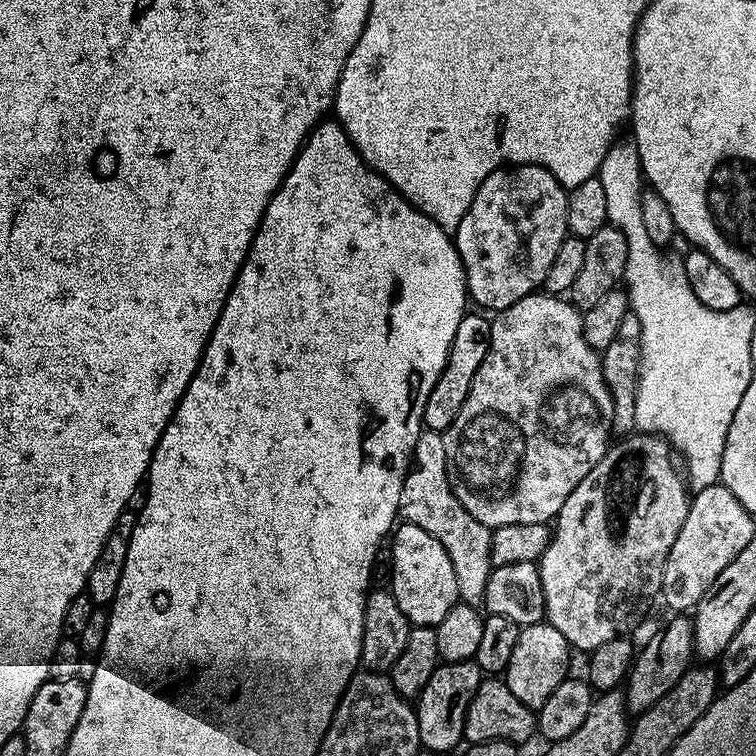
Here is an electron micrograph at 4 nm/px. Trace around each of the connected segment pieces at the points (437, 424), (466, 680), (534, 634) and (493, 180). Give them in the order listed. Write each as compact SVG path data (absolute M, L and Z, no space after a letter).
M476 310L469 311L462 318L462 322L458 322L458 330L448 351L446 366L438 382L434 382L434 390L430 390L430 398L426 398L424 428L427 431L443 434L454 422L454 418L458 418L458 410L462 410L462 402L466 402L466 394L470 394L470 382L474 382L474 374L478 374L478 366L482 366L486 358L486 350L490 350L491 329L491 319Z
M475 659L453 664L443 662L437 664L434 674L430 674L430 682L426 682L422 694L414 704L418 718L420 743L425 749L448 754L451 748L462 744L466 710L470 710L470 702L478 690L481 679L482 673Z
M541 621L523 626L520 629L517 645L514 646L513 657L507 664L504 681L511 693L519 701L533 710L539 710L546 698L554 692L554 688L567 679L568 664L572 654L571 645L552 624Z
M505 166L494 170L484 179L482 186L478 186L478 190L474 194L474 202L470 202L470 210L466 210L462 222L458 222L454 233L454 243L460 255L462 266L464 267L464 277L468 283L468 295L471 303L475 305L477 309L487 310L492 314L501 312L503 308L514 306L514 302L526 298L543 285L544 279L546 278L546 270L550 270L550 265L554 262L554 254L558 254L558 246L562 246L564 237L569 235L568 219L566 218L567 209L568 192L561 189L558 178L554 178L552 172L545 168L535 166Z

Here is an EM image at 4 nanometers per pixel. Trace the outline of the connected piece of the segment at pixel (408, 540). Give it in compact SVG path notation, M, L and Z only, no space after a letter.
M404 522L395 529L390 547L392 549L390 590L402 614L406 614L408 623L413 626L434 626L442 622L442 618L446 618L446 614L450 614L450 610L460 600L458 578L454 578L454 565L450 562L450 554L446 554L442 542L438 542L434 534L426 534L422 526Z

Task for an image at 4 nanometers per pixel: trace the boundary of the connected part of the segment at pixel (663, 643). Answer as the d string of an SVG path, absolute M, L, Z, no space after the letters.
M676 614L671 617L669 624L664 624L644 644L644 649L635 653L631 669L623 685L624 702L628 706L629 713L639 714L650 710L662 694L670 694L674 682L682 678L688 669L693 667L694 653L694 626L692 616L688 614Z

